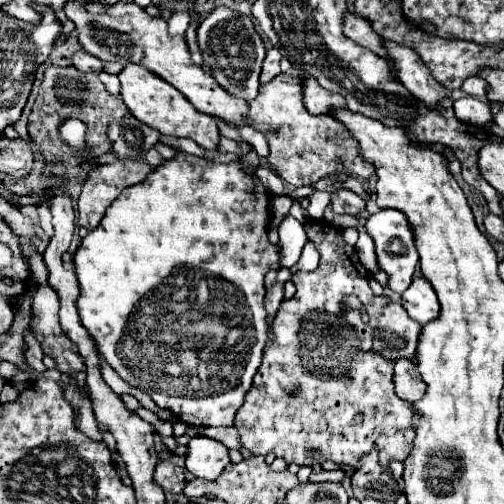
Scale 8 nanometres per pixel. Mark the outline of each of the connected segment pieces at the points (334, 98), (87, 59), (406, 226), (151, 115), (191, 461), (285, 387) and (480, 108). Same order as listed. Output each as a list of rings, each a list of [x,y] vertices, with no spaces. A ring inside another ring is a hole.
[[[312,76],[302,80],[302,96],[304,96],[304,106],[310,114],[326,114],[332,106],[334,108],[344,108],[346,102],[340,94],[332,94],[324,90],[318,80]]]
[[[80,50],[72,56],[72,64],[82,72],[100,72],[102,70],[102,60],[98,60],[96,56],[90,56],[84,50]]]
[[[384,208],[384,210],[380,210],[380,212],[376,212],[368,218],[366,230],[374,238],[380,268],[390,276],[388,286],[396,292],[404,292],[410,286],[414,266],[418,264],[418,250],[416,250],[416,244],[414,244],[414,232],[412,232],[410,222],[406,220],[406,216],[400,210]]]
[[[128,64],[120,74],[118,74],[120,82],[122,82],[122,90],[120,96],[126,102],[128,110],[146,126],[156,128],[158,132],[166,134],[166,136],[176,136],[176,138],[192,138],[194,142],[198,142],[202,148],[206,150],[216,150],[218,146],[218,126],[216,122],[198,112],[188,100],[186,96],[182,96],[180,92],[174,92],[174,88],[170,88],[170,84],[166,84],[166,80],[162,80],[160,76],[156,76],[154,72],[148,72],[146,68],[142,68],[140,64]]]
[[[198,436],[188,442],[186,468],[194,476],[204,480],[216,480],[228,464],[230,464],[230,454],[222,442],[206,436]]]
[[[312,222],[306,224],[308,238],[314,242],[316,250],[320,252],[320,266],[314,272],[296,272],[292,274],[292,282],[296,286],[296,294],[290,300],[282,300],[274,320],[272,332],[274,342],[272,346],[264,348],[262,364],[254,376],[250,392],[244,396],[244,404],[238,410],[238,420],[234,426],[240,432],[242,446],[248,448],[252,454],[266,456],[274,452],[278,458],[286,462],[294,462],[298,466],[312,466],[318,460],[306,458],[308,448],[316,448],[322,452],[322,462],[332,460],[338,464],[348,464],[356,468],[360,458],[366,456],[372,446],[376,444],[380,450],[380,466],[386,468],[392,460],[404,462],[410,454],[416,430],[414,430],[414,408],[400,400],[394,392],[394,360],[384,358],[380,352],[372,350],[376,322],[382,316],[386,304],[390,304],[388,296],[376,296],[368,286],[368,272],[360,264],[356,250],[342,240],[338,228],[330,226],[328,222]],[[356,294],[362,302],[362,310],[344,312],[344,300]],[[300,330],[306,330],[306,344],[302,344]],[[362,412],[364,422],[356,424],[354,416]]]
[[[472,96],[458,98],[454,102],[454,112],[456,112],[458,120],[462,120],[466,124],[474,124],[474,126],[482,126],[488,120],[492,120],[490,106],[484,104],[484,102],[480,102],[478,98],[472,98]]]

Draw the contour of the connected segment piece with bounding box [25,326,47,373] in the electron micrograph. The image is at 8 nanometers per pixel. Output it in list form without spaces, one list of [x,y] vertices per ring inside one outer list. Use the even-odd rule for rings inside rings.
[[[30,326],[28,327],[28,332],[25,334],[25,340],[29,346],[25,354],[27,364],[39,373],[44,373],[47,370],[47,368],[41,362],[44,356],[44,352],[40,346],[40,343],[32,334]]]

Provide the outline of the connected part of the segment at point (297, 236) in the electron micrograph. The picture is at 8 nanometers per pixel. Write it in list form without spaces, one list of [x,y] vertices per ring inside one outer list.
[[[286,216],[282,220],[282,224],[278,226],[278,234],[280,234],[280,264],[282,268],[292,268],[298,258],[300,258],[300,252],[306,244],[306,232],[304,232],[304,226],[294,220],[292,216]]]

